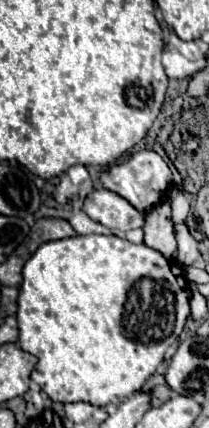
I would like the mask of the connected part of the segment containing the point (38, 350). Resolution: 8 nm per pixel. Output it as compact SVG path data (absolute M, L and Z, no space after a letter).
M76 235L76 237L68 237L68 239L42 243L36 249L36 253L26 261L26 265L22 269L22 285L20 285L18 311L16 311L18 331L20 331L18 345L20 345L22 351L28 351L28 353L38 357L38 363L35 366L36 372L31 373L31 380L40 385L52 401L60 401L60 403L86 401L86 403L92 403L92 405L98 405L98 407L104 407L108 403L116 403L116 405L122 403L132 393L140 391L142 385L156 371L156 367L164 359L166 349L176 339L174 331L184 329L184 323L190 315L188 299L190 299L190 285L186 281L184 269L180 265L176 265L174 261L166 259L160 251L150 249L144 243L136 245L136 243L130 243L130 241L126 241L122 237L116 237L116 235Z

